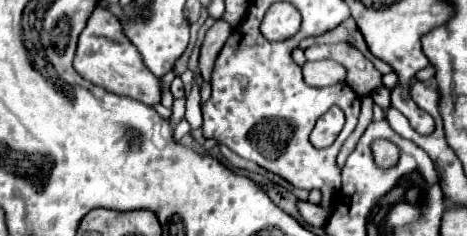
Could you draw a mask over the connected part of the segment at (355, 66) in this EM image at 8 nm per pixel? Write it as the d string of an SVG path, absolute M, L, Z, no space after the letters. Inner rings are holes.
M323 44L305 50L307 60L335 60L347 70L347 84L357 96L367 96L381 86L381 74L351 44Z

